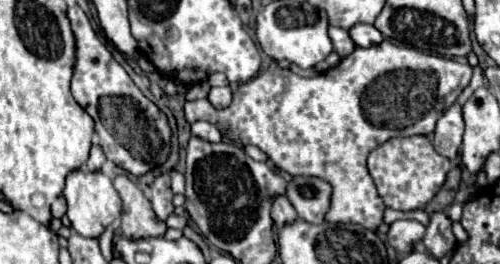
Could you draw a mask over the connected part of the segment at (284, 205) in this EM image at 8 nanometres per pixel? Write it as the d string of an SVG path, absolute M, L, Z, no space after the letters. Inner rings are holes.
M279 196L279 198L273 200L271 218L273 218L273 222L275 222L277 228L283 228L283 224L291 224L299 216L295 216L295 208L291 208L291 202L285 196Z

